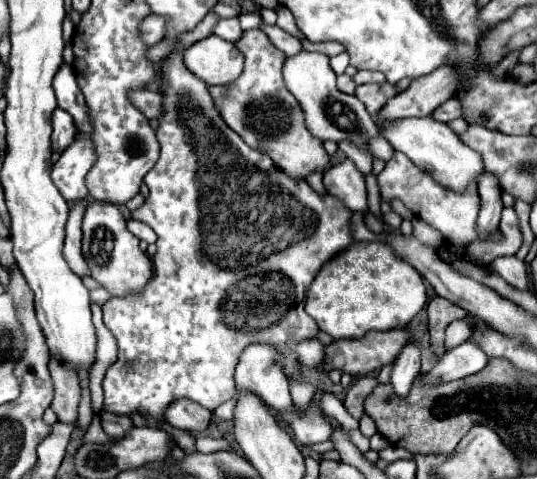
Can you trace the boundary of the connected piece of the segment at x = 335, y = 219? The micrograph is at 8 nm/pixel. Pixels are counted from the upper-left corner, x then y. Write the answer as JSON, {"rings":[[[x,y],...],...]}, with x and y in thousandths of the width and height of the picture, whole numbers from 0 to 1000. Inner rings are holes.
{"rings":[[[317,113],[302,138],[298,138],[298,163],[294,163],[298,180],[302,180],[302,196],[305,196],[305,238],[294,246],[298,263],[291,271],[294,296],[302,305],[298,317],[298,334],[287,342],[287,351],[272,363],[268,380],[279,397],[272,422],[246,443],[246,455],[276,468],[291,489],[294,489],[294,526],[287,534],[287,576],[283,585],[272,593],[268,610],[261,614],[242,614],[238,622],[209,622],[190,647],[194,647],[194,676],[201,681],[201,689],[216,701],[220,710],[220,752],[201,768],[197,785],[194,785],[194,852],[209,864],[246,864],[257,860],[272,873],[302,873],[309,848],[335,831],[346,827],[369,843],[376,843],[384,856],[399,860],[413,839],[436,831],[436,764],[443,760],[443,747],[451,739],[451,731],[466,718],[499,718],[507,727],[514,727],[518,735],[518,756],[521,768],[533,785],[551,781],[555,772],[555,735],[551,722],[562,710],[574,706],[588,706],[596,685],[592,676],[566,651],[566,622],[574,605],[574,597],[581,593],[585,576],[592,572],[592,564],[600,559],[603,547],[618,543],[626,530],[633,530],[637,522],[644,522],[655,509],[655,489],[652,489],[652,451],[655,443],[641,434],[637,422],[629,422],[629,413],[615,413],[615,405],[592,405],[585,401],[570,376],[555,376],[536,367],[533,359],[525,359],[503,326],[466,309],[432,267],[425,267],[425,259],[410,246],[406,230],[399,225],[395,200],[387,196],[387,180],[365,163],[339,129],[339,113]]]}

